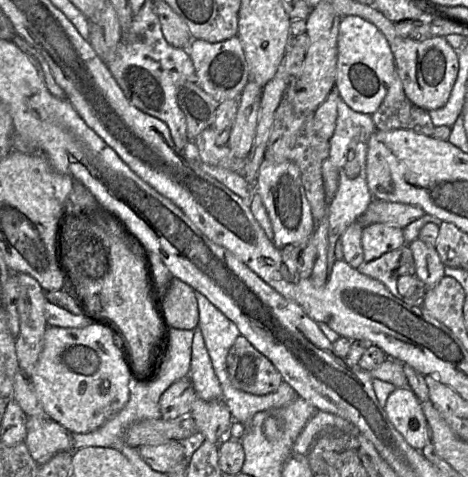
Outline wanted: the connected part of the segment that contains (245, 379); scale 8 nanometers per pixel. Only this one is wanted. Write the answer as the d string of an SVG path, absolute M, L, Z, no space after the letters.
M242 334L230 347L227 372L232 385L246 393L266 395L277 390L283 379L273 363Z

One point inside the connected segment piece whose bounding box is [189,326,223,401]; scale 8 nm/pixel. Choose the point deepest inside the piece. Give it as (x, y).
(206, 384)

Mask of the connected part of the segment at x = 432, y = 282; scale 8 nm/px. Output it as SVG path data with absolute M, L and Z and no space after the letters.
M413 240L408 244L412 252L416 276L425 284L427 289L434 287L444 276L445 265L435 249L420 240Z

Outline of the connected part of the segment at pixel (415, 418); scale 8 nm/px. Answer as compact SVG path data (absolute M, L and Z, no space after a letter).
M407 385L396 387L389 394L384 410L405 441L420 451L426 443L428 424L414 392Z

